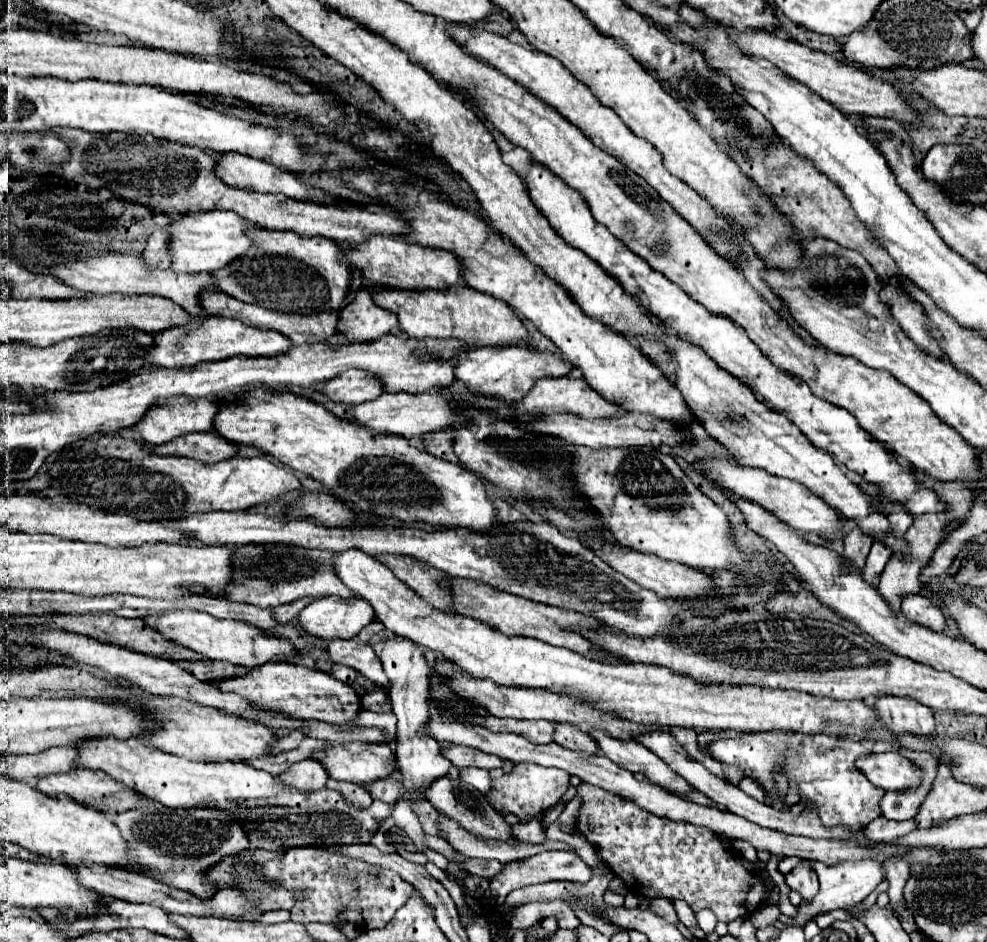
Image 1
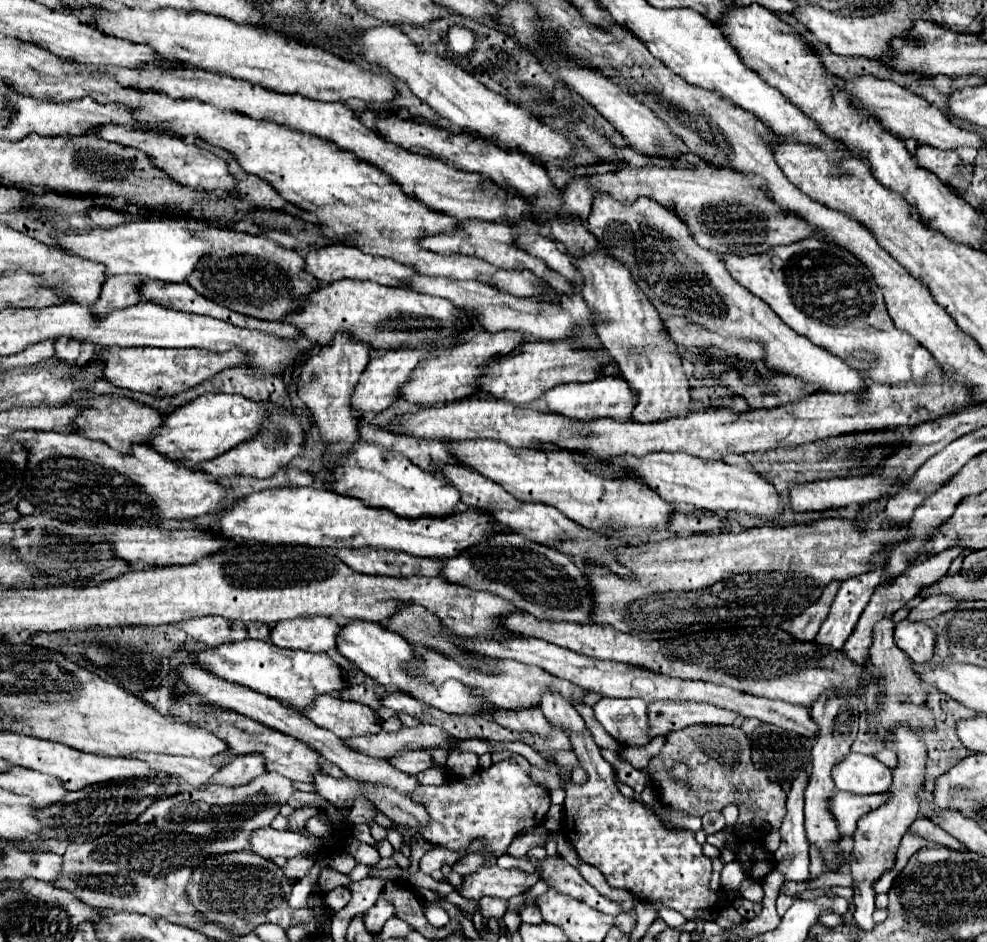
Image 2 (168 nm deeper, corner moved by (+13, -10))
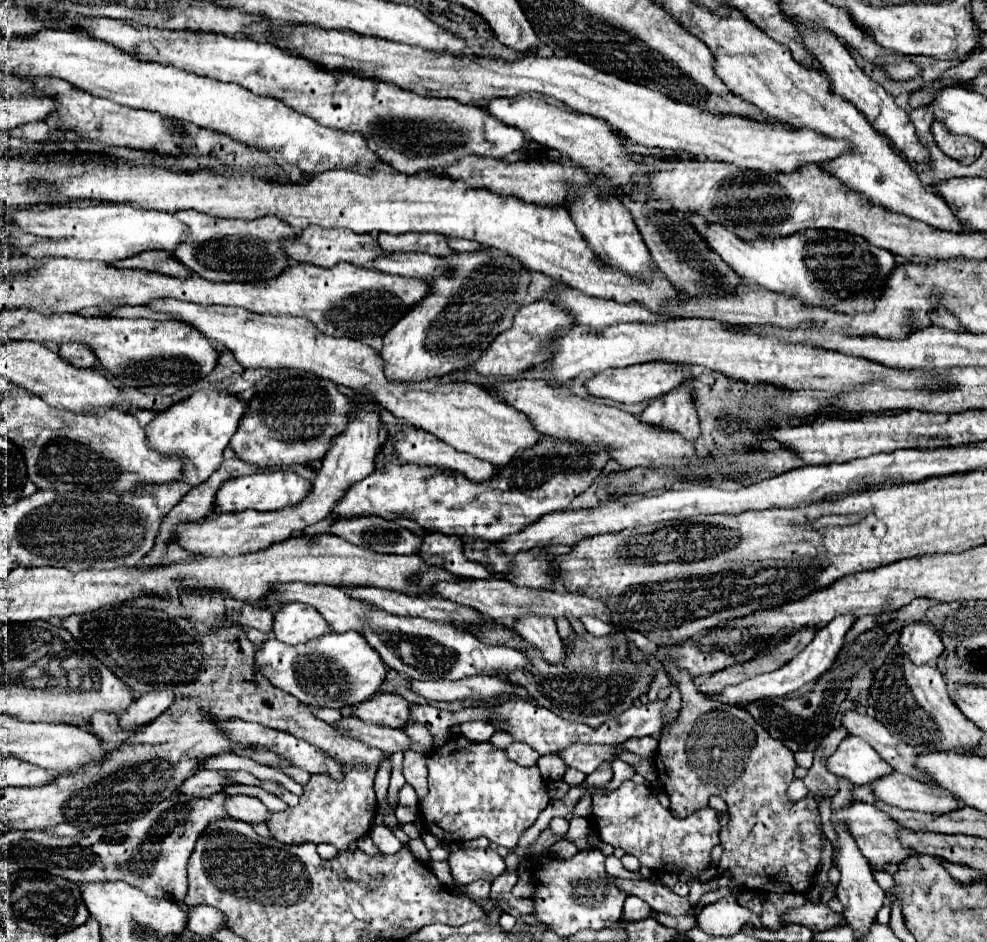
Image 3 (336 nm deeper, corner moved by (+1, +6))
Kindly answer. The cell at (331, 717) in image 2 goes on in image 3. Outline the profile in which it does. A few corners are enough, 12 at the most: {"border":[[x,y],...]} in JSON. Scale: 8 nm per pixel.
{"border":[[380,694],[352,706],[364,722],[402,728],[410,704]]}

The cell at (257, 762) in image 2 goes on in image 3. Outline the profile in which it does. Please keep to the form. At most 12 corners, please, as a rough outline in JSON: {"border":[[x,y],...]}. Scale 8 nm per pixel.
{"border":[[198,770],[178,794],[206,798],[228,780],[224,770]]}

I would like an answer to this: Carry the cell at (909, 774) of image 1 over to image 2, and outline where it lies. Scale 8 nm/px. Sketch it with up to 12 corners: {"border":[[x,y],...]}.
{"border":[[854,752],[834,766],[838,790],[882,794],[888,766]]}

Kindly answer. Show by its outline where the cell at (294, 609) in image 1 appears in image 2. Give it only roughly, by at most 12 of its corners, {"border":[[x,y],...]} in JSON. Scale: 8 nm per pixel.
{"border":[[248,622],[248,636],[270,640],[270,626],[264,622]]}

